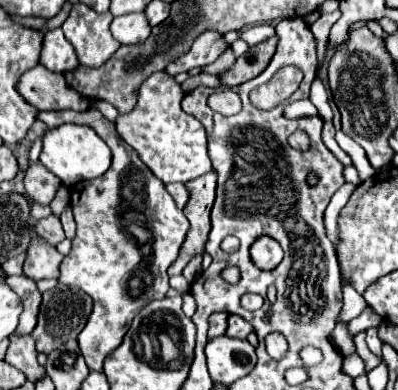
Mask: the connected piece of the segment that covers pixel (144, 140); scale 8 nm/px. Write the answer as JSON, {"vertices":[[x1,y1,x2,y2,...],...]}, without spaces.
{"vertices":[[159,71,145,79,139,89,137,105,131,113,117,117,117,133,121,139,137,151,141,161,151,169,155,177,167,183,187,183,199,175,209,173,211,159,207,155,207,137,203,125,181,109,183,91,169,73]]}

